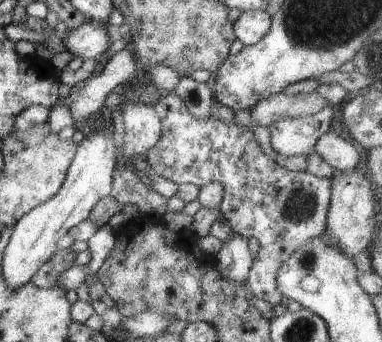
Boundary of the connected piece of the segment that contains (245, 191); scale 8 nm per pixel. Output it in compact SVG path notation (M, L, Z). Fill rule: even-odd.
M175 92L163 93L161 99L154 105L154 109L161 119L162 129L159 141L146 154L146 161L152 166L153 172L178 185L190 184L201 188L215 181L223 185L224 195L220 204L220 213L235 233L247 238L255 237L260 246L259 253L254 257L249 271L247 287L251 294L255 294L271 305L279 304L283 295L279 291L276 276L281 265L305 241L311 241L313 237L319 237L326 231L326 218L331 197L330 179L316 177L307 171L288 171L280 167L271 157L265 155L253 131L248 128L236 126L233 123L226 124L212 116L203 121L197 121Z

